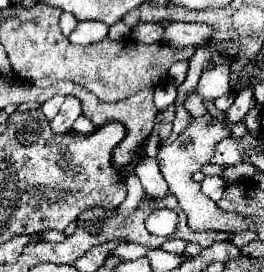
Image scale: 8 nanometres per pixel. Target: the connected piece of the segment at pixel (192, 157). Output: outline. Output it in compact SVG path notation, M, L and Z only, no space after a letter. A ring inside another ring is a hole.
M204 114L200 118L194 118L188 124L188 128L172 144L164 144L158 150L160 172L168 182L170 194L176 196L182 212L188 216L189 226L194 231L228 230L228 232L238 232L238 230L248 228L248 222L242 220L240 216L228 214L228 212L222 212L220 208L216 208L216 202L212 202L208 196L204 196L200 190L200 184L192 180L194 172L200 172L206 164L210 164L216 144L228 136L230 136L230 130L222 122L218 122L212 114Z

